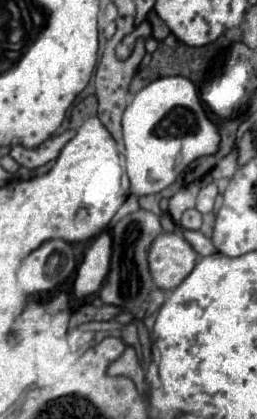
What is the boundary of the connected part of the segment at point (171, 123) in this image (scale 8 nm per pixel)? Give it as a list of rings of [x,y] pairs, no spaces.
[[[167,76],[137,92],[123,112],[123,140],[127,158],[129,190],[135,196],[157,194],[171,186],[177,176],[197,158],[215,154],[219,146],[217,126],[207,118],[197,88],[185,76]]]

